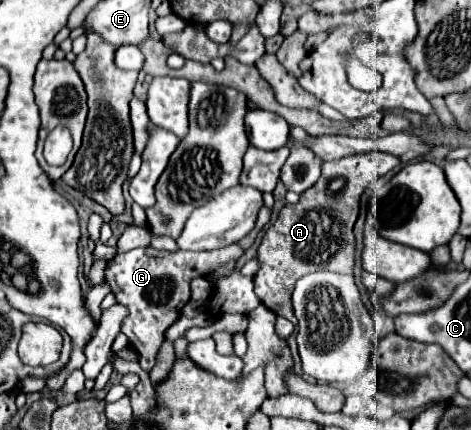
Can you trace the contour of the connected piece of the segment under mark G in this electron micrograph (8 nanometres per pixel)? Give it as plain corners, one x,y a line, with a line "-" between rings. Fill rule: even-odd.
227,245
215,251
157,251
151,247
139,247
117,255
107,263
105,279
111,285
117,301
129,307
129,315
123,321
123,333
129,337
131,345
139,353
139,363
143,371
151,371
165,341
165,329
181,315
183,305
189,301
191,281
201,277
201,273
213,273
229,261
237,261
243,255
241,245

